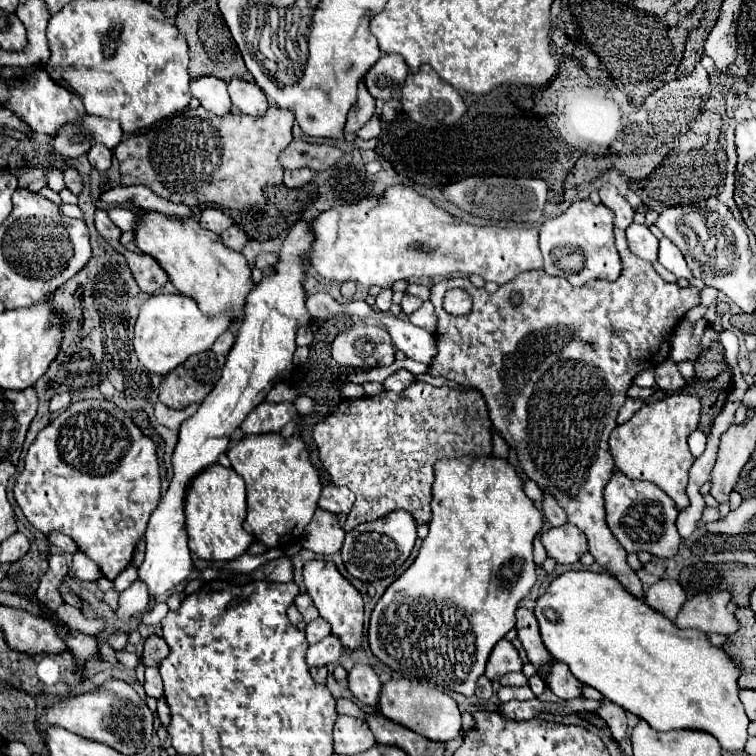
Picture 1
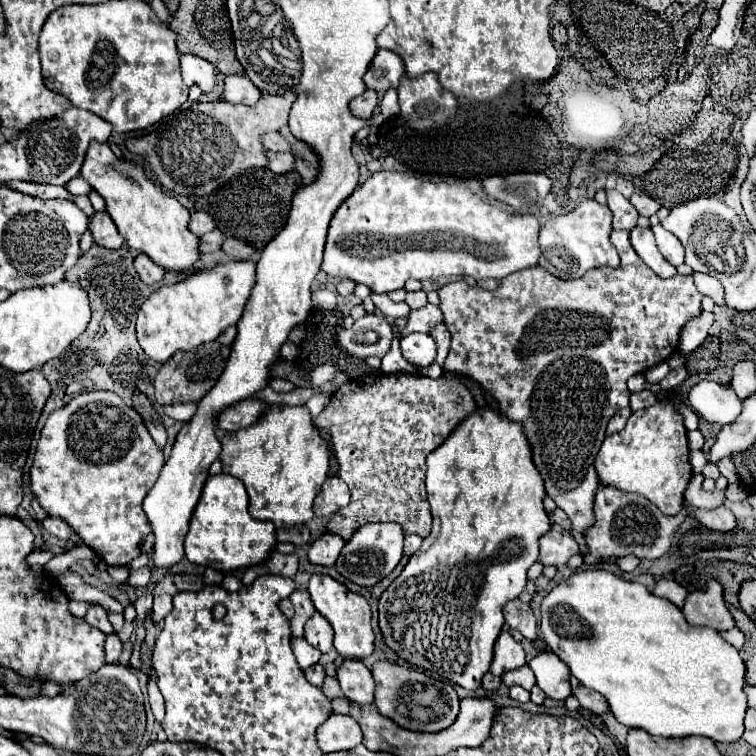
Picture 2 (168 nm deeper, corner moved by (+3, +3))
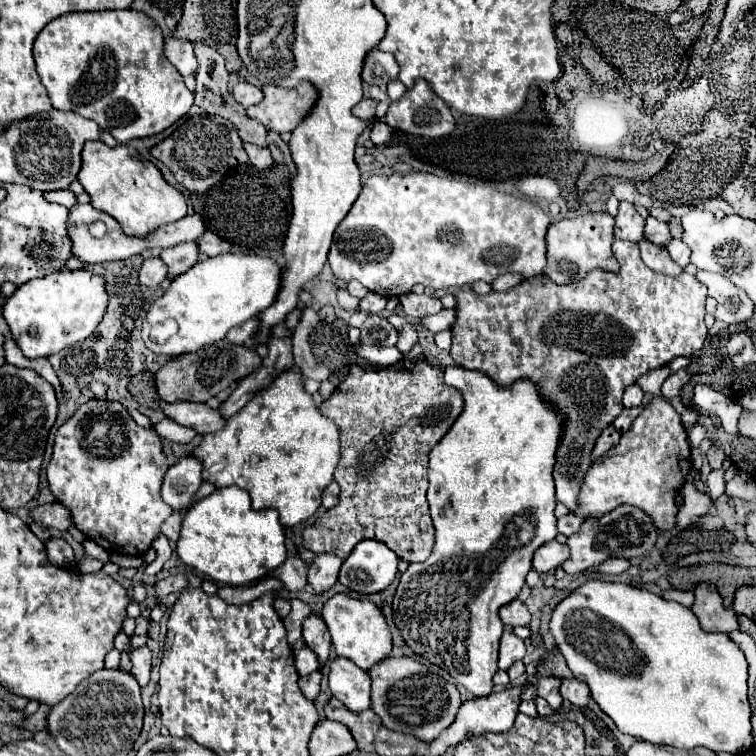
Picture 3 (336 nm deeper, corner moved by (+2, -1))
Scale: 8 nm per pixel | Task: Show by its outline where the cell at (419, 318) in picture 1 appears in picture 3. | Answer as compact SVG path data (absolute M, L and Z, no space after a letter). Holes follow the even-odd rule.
M442 310L440 314L428 316L428 318L424 318L422 322L424 322L424 326L426 326L430 332L448 330L448 328L452 328L452 324L454 324L454 310Z

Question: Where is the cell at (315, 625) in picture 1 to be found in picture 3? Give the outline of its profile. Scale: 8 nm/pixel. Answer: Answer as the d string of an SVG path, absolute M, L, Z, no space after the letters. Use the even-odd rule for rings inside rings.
M310 614L302 624L302 636L306 646L318 656L318 664L322 668L330 656L330 632L324 620L320 616Z

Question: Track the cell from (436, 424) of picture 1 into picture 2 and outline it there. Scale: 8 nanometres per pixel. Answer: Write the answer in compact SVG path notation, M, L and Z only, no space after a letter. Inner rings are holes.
M367 374L367 376L361 376L357 380L349 380L347 384L343 384L337 392L333 392L329 404L323 408L323 412L313 420L315 426L319 430L323 430L329 438L331 438L331 444L333 444L333 452L335 452L335 458L337 458L337 464L339 464L339 472L337 476L349 484L349 490L351 490L351 502L349 506L341 508L329 522L329 532L335 532L339 534L345 542L351 538L351 534L361 526L361 524L367 524L367 522L397 522L403 526L403 532L405 534L419 534L421 538L425 538L431 530L431 514L429 514L429 502L427 502L427 494L425 494L425 458L429 456L429 452L433 452L437 446L441 446L449 434L463 422L463 418L467 418L469 414L473 414L477 410L477 404L471 396L471 392L459 382L459 380L445 380L445 378L437 378L437 380L431 380L427 376L411 376L411 374Z

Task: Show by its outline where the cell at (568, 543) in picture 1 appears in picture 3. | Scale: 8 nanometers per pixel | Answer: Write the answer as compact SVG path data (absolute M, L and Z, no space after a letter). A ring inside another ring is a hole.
M556 540L542 544L536 552L534 552L534 560L532 560L532 568L540 574L546 574L554 568L558 568L566 558L570 556L570 550L566 544L560 544Z

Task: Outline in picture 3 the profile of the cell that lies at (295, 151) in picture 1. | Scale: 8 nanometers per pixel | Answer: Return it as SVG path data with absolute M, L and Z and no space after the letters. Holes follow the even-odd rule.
M194 42L194 54L198 58L198 76L196 78L196 90L194 90L194 104L204 108L208 114L218 114L226 120L230 120L234 124L234 128L238 130L240 138L246 142L252 142L256 146L266 146L266 128L258 122L248 118L246 110L234 100L232 92L228 92L228 70L224 68L224 58L210 46L206 46L204 42Z

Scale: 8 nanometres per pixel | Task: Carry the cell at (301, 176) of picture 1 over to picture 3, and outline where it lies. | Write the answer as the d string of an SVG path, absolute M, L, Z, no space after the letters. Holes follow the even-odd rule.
M244 142L244 150L250 158L250 162L258 168L258 170L266 170L272 166L272 156L270 156L270 150L268 148L262 148L262 146L254 146L254 144L248 144Z

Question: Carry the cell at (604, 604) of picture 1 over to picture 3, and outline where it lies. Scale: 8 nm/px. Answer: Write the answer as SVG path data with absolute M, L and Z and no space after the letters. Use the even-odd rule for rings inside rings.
M590 580L584 586L580 586L578 590L574 590L568 598L564 598L552 614L550 620L550 630L556 638L556 646L562 652L562 656L568 662L568 668L574 672L574 678L586 682L590 686L592 698L596 700L596 704L616 722L616 726L620 728L620 732L630 734L638 740L648 740L652 744L660 744L660 746L674 746L674 748L682 748L682 750L692 750L696 746L704 746L712 752L730 752L730 754L738 754L744 752L752 746L752 724L750 724L750 704L748 704L748 662L744 652L740 650L740 646L736 642L730 640L728 634L708 634L700 628L698 618L694 616L694 612L690 608L684 608L676 602L664 600L648 590L640 590L628 584L612 584L612 582L602 582L602 580Z

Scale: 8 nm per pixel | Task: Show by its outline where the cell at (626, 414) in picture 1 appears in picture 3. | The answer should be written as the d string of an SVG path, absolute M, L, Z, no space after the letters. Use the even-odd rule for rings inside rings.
M608 426L608 428L600 434L598 442L594 444L594 452L590 452L590 454L592 454L592 456L590 456L592 462L598 460L602 454L606 454L612 446L616 446L618 440L620 440L620 432L618 432L614 426Z

